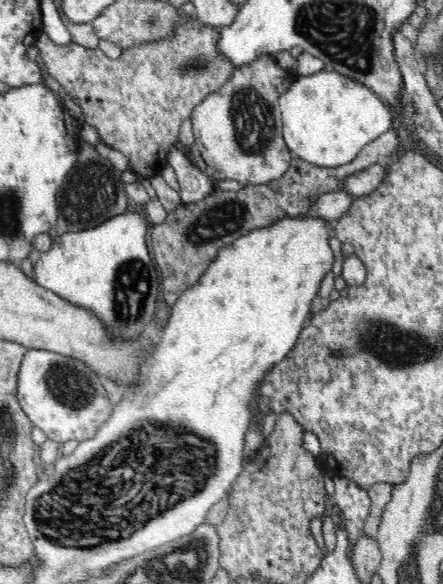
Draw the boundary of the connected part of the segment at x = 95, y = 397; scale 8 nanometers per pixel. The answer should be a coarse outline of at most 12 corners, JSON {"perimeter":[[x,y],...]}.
{"perimeter":[[27,349],[19,403],[49,439],[87,441],[111,417],[87,363]]}

